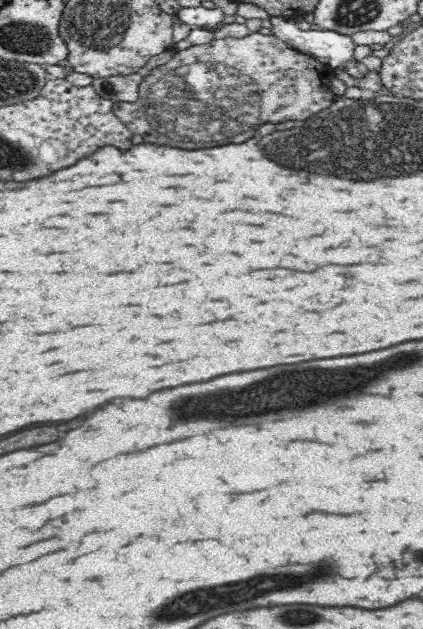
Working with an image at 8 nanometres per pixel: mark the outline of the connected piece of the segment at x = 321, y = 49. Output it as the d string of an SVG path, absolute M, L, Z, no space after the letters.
M273 17L270 30L279 40L290 47L311 55L333 70L353 59L355 43L349 36L335 31L301 30L297 27L296 17Z

